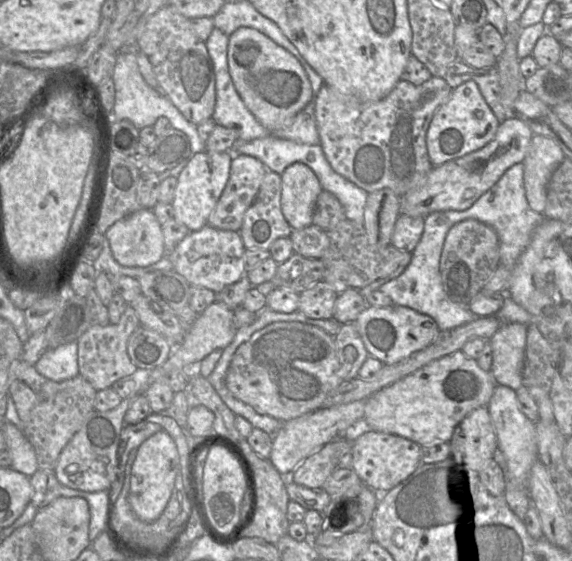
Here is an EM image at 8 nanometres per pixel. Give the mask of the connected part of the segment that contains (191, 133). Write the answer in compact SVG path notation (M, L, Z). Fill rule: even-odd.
M133 45L118 53L111 77L115 87L115 103L111 114L113 119L128 120L140 130L146 126L153 126L159 117L164 116L170 121L173 128L184 132L188 136L193 154L206 151L206 141L202 141L199 137L197 126L190 123L167 96L146 83L137 65L137 51L139 50Z

